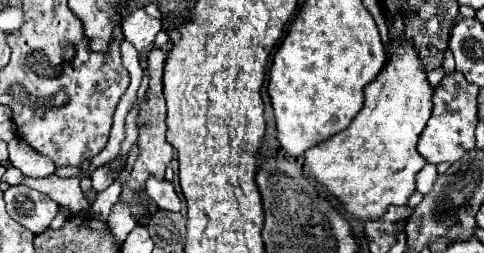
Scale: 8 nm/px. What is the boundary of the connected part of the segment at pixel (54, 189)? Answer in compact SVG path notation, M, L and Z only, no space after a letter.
M55 174L44 178L44 180L34 180L34 178L22 178L22 186L28 188L38 188L38 192L44 192L59 206L66 206L70 209L72 214L84 215L88 214L90 206L85 199L83 192L80 188L81 178L70 177L60 178Z

